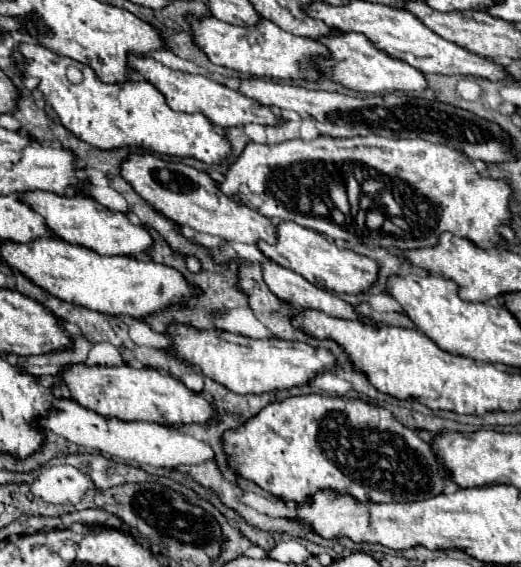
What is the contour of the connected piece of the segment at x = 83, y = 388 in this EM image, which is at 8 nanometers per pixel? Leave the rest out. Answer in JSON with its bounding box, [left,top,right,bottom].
[64,365,218,425]

